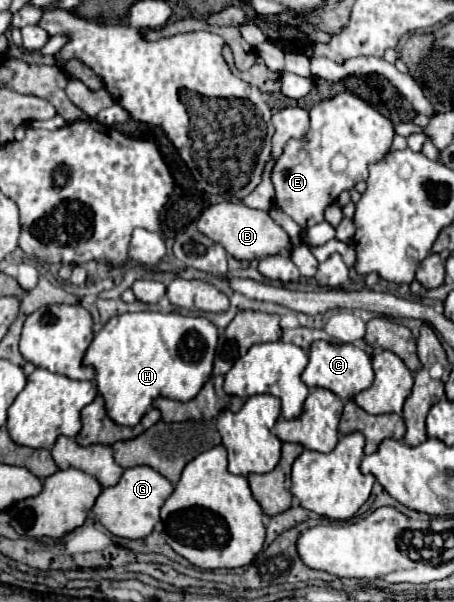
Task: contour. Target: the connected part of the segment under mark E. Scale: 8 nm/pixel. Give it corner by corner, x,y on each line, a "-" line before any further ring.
344,91
330,99
322,99
310,109
310,127
302,141
290,139
282,157
278,157
272,169
272,183
276,189
276,205
290,215
302,229
308,229
320,221
324,221
324,209
336,203
342,191
352,189
358,181
366,181
368,165
380,161
384,153
390,149
394,139
394,125
384,115
380,115
374,107
370,107
360,97

